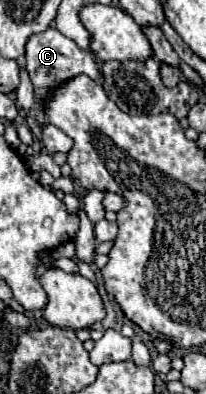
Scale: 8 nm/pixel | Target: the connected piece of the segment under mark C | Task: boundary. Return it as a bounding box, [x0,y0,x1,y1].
[25,28,99,106]

